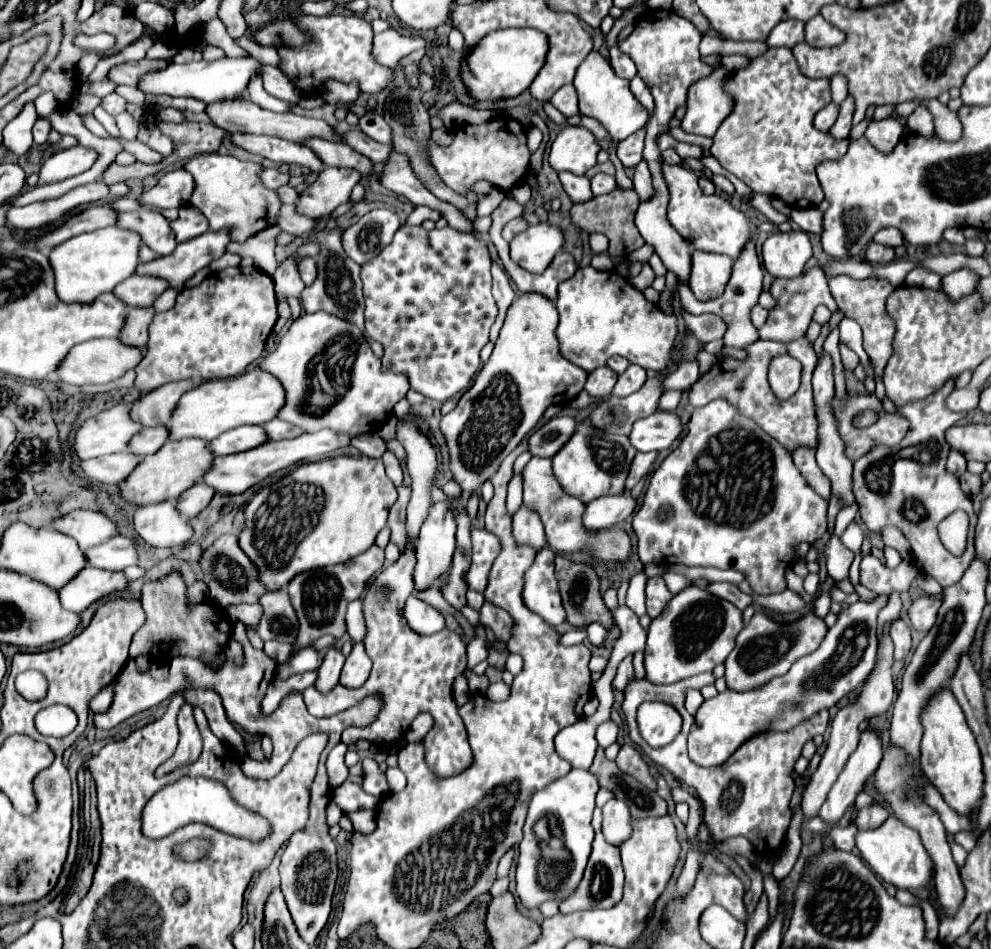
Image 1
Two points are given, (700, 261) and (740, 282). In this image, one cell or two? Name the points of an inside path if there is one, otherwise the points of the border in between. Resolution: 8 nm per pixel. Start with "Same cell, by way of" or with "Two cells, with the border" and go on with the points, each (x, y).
Two cells, with the border (688, 283), (688, 287), (697, 300), (706, 302), (707, 300), (718, 298), (725, 291), (725, 286), (729, 283), (734, 261)

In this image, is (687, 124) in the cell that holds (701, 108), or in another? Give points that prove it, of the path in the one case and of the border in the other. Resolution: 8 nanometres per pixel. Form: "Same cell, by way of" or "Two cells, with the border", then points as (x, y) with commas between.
Same cell, by way of (692, 115)

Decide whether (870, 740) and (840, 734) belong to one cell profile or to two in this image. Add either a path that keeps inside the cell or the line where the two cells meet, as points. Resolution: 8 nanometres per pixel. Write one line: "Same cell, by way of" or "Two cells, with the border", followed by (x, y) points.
Two cells, with the border (819, 811), (826, 800), (831, 786), (833, 786), (834, 781), (837, 780), (841, 770), (845, 767), (849, 756), (857, 749), (860, 732)

